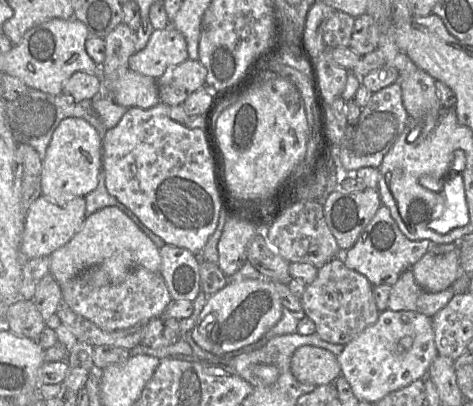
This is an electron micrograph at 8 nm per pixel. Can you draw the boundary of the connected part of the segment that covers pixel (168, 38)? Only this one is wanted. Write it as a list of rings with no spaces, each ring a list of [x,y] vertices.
[[[169,25],[162,30],[154,30],[146,47],[129,58],[129,69],[141,75],[159,79],[167,69],[188,60],[187,43],[181,32]]]

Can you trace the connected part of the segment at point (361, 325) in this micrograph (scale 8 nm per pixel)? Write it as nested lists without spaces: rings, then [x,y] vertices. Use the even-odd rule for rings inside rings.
[[[334,258],[318,270],[316,279],[306,286],[301,297],[302,310],[315,326],[315,333],[324,341],[346,345],[354,340],[365,328],[374,324],[380,311],[372,294],[372,284],[360,273],[346,267],[343,258]]]

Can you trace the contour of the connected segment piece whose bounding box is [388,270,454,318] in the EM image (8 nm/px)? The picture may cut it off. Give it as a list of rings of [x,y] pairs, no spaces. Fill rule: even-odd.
[[[411,270],[400,275],[394,285],[388,300],[388,310],[414,311],[433,317],[454,296],[450,288],[441,292],[430,293],[422,289],[415,281]]]

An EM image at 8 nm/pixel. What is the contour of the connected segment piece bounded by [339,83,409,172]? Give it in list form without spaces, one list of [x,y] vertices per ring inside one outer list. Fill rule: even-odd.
[[[393,83],[372,93],[368,103],[361,108],[357,122],[347,126],[339,146],[339,160],[345,172],[355,172],[364,167],[378,168],[401,133],[409,125],[409,115],[403,105],[399,83]]]

